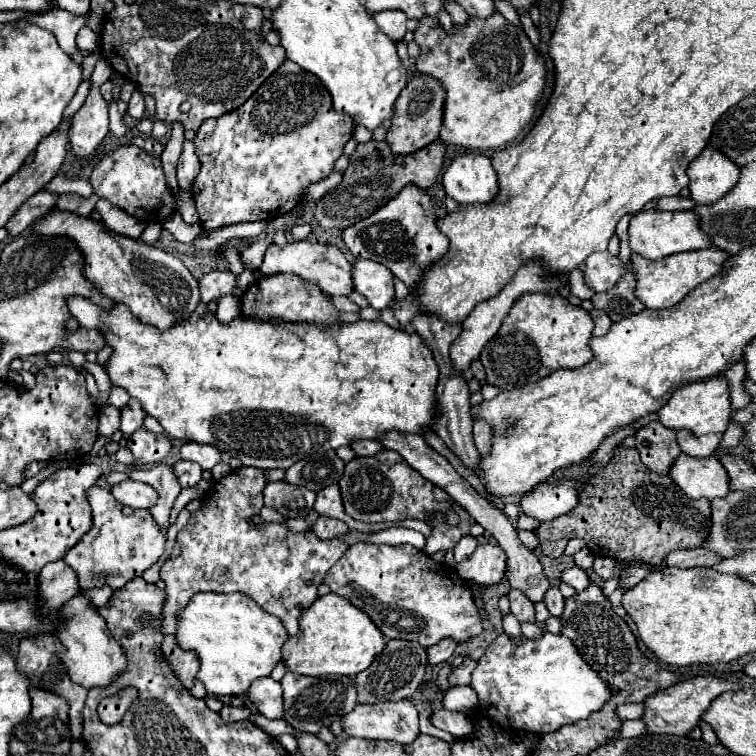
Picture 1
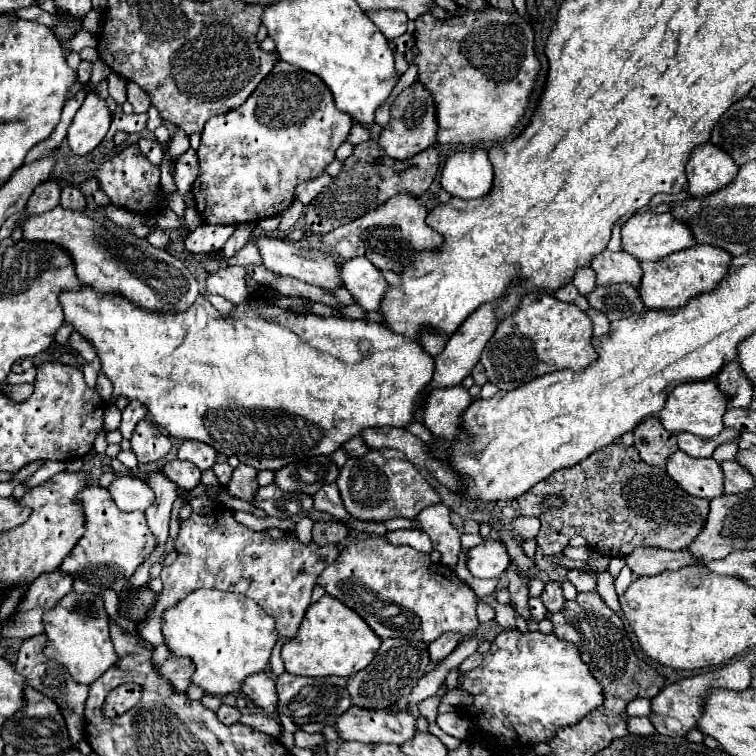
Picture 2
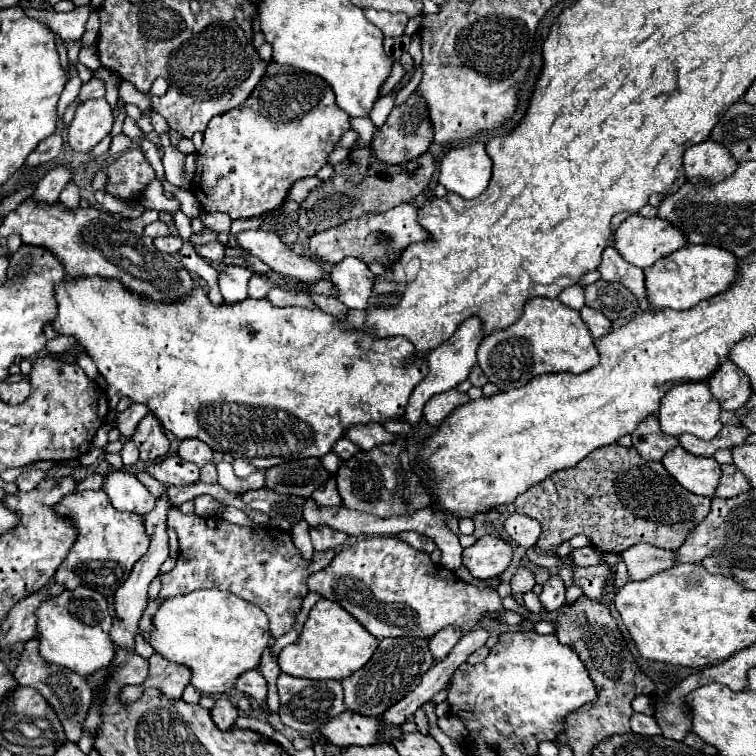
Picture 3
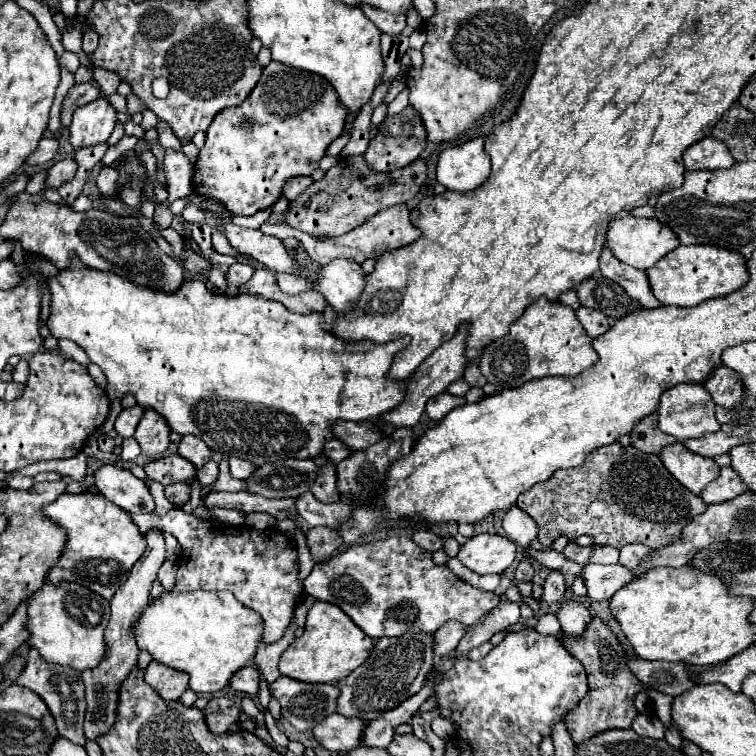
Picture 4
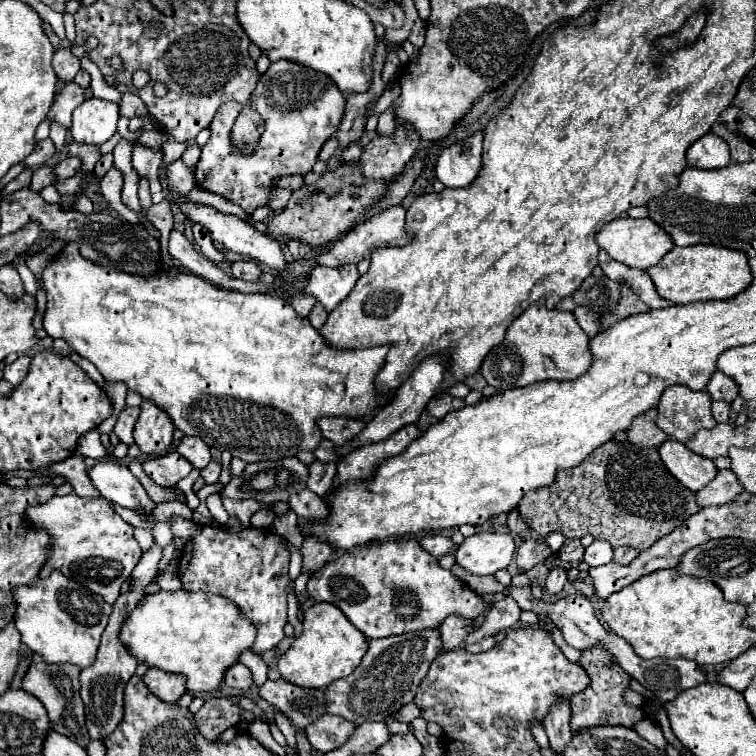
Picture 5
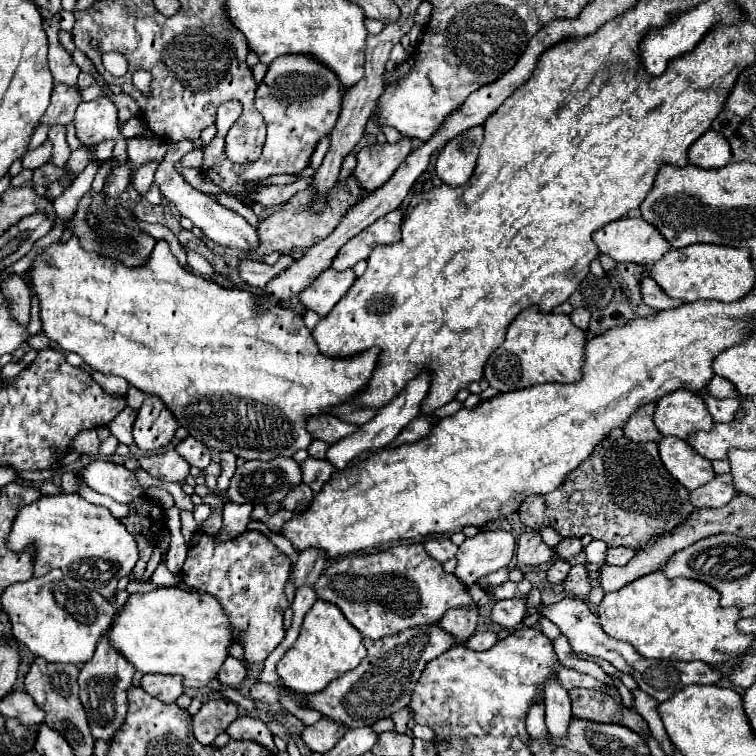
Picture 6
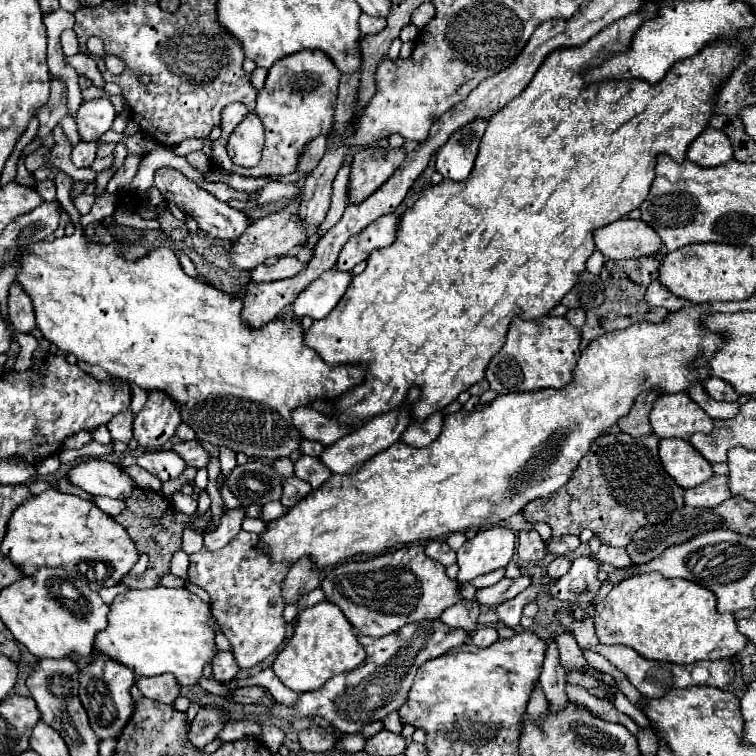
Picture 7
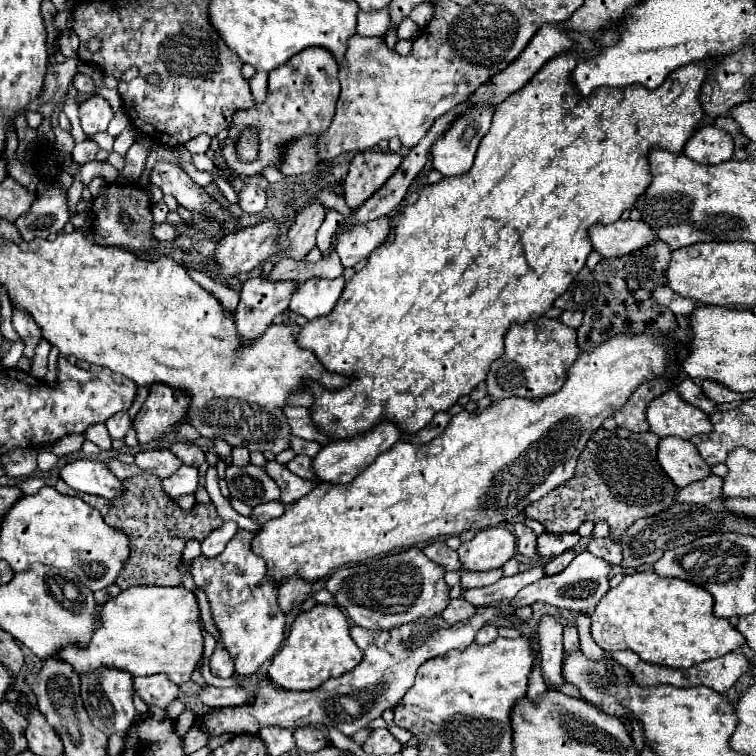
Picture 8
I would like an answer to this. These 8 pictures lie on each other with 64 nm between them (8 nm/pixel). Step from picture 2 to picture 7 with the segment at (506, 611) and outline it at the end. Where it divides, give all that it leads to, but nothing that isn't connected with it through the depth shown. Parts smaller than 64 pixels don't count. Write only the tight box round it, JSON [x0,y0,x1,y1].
[320,544,464,638]

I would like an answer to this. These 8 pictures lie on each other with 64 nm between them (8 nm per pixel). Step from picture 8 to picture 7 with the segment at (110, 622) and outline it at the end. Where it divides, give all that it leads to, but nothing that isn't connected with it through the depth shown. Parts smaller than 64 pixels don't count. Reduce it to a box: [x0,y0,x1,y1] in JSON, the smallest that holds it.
[72,586,218,686]

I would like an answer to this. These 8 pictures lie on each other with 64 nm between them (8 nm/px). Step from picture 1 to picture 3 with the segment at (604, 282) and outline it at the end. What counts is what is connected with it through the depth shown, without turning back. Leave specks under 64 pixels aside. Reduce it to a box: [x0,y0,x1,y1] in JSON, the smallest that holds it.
[598,248,644,300]

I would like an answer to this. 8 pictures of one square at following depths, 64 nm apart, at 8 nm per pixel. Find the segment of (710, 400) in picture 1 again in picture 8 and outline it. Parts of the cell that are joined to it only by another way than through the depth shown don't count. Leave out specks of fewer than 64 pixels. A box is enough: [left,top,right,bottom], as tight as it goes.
[646,388,712,440]

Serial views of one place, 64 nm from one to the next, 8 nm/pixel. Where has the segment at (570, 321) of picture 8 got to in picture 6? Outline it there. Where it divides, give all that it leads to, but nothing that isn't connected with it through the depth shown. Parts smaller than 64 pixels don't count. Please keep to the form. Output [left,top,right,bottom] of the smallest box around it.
[570,308,590,330]

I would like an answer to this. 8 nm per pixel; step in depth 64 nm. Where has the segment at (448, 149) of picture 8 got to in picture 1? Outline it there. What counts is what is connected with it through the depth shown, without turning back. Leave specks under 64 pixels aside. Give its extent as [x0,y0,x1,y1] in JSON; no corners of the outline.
[442,154,500,204]

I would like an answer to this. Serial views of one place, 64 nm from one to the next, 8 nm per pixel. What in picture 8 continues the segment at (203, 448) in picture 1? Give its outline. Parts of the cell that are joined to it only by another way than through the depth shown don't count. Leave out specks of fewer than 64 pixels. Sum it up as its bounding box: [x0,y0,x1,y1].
[170,442,206,468]

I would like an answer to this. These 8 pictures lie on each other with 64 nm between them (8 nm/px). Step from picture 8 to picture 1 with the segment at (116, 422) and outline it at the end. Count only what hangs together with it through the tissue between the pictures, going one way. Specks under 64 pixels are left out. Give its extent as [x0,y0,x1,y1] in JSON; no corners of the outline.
[120,398,146,436]

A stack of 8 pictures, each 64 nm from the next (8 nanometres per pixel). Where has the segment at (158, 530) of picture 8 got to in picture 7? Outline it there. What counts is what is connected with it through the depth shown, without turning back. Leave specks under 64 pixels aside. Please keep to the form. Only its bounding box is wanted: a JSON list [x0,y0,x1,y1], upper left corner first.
[116,488,210,588]

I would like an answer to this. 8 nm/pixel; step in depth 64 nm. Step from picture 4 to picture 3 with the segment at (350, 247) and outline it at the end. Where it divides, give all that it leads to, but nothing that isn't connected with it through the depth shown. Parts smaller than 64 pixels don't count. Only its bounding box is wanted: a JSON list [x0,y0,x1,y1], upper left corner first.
[310,204,430,266]

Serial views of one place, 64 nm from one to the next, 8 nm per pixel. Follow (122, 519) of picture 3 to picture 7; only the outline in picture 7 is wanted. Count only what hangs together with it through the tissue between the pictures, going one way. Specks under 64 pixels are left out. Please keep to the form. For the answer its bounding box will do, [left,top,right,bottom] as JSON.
[2,488,138,592]

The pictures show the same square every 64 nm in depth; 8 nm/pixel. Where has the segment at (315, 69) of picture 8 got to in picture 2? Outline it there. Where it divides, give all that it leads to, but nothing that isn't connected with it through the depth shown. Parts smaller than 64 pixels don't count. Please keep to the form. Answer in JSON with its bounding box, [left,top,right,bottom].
[192,62,352,224]

